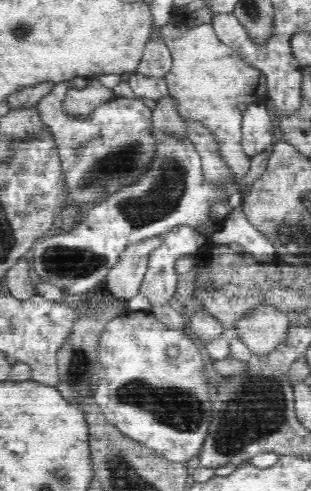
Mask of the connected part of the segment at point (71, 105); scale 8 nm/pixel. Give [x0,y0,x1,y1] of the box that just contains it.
[61,78,115,119]

